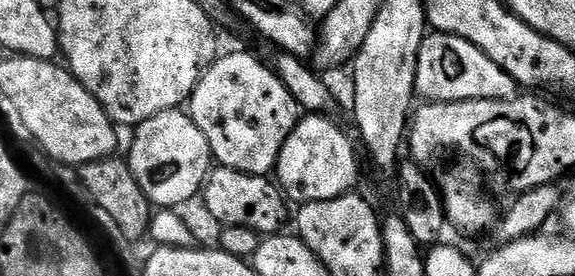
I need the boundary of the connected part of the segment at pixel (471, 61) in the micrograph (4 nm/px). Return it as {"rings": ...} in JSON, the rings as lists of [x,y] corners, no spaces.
{"rings":[[[425,34],[422,49],[418,53],[416,94],[430,103],[453,103],[471,99],[515,99],[518,85],[510,73],[506,73],[482,49],[470,41],[453,35]]]}

